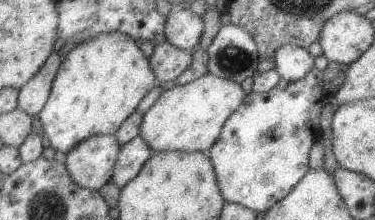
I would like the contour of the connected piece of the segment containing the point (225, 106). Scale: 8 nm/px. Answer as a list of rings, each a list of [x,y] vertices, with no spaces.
[[[208,73],[188,83],[175,85],[160,92],[148,111],[141,115],[138,136],[153,153],[170,150],[205,153],[216,141],[222,124],[240,105],[243,95],[240,84]]]

